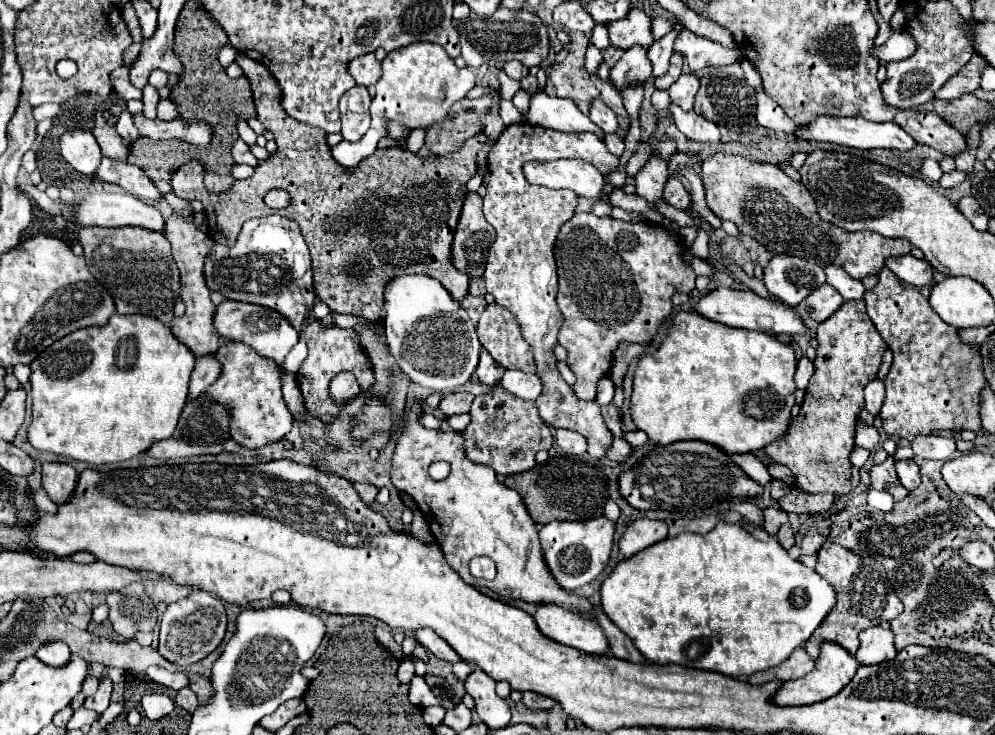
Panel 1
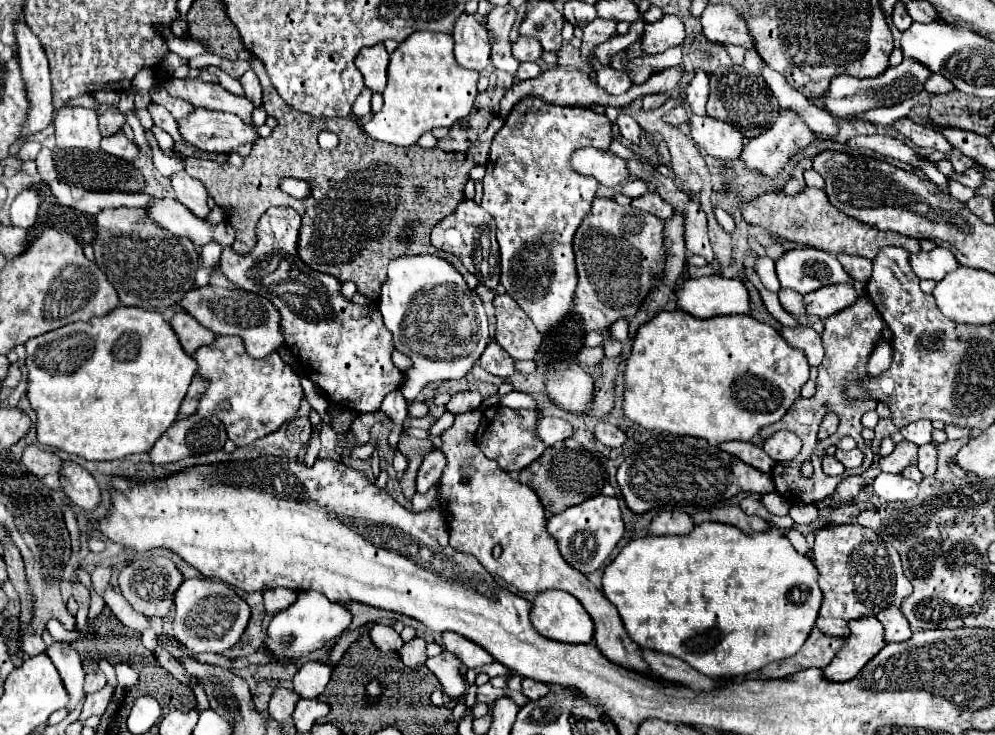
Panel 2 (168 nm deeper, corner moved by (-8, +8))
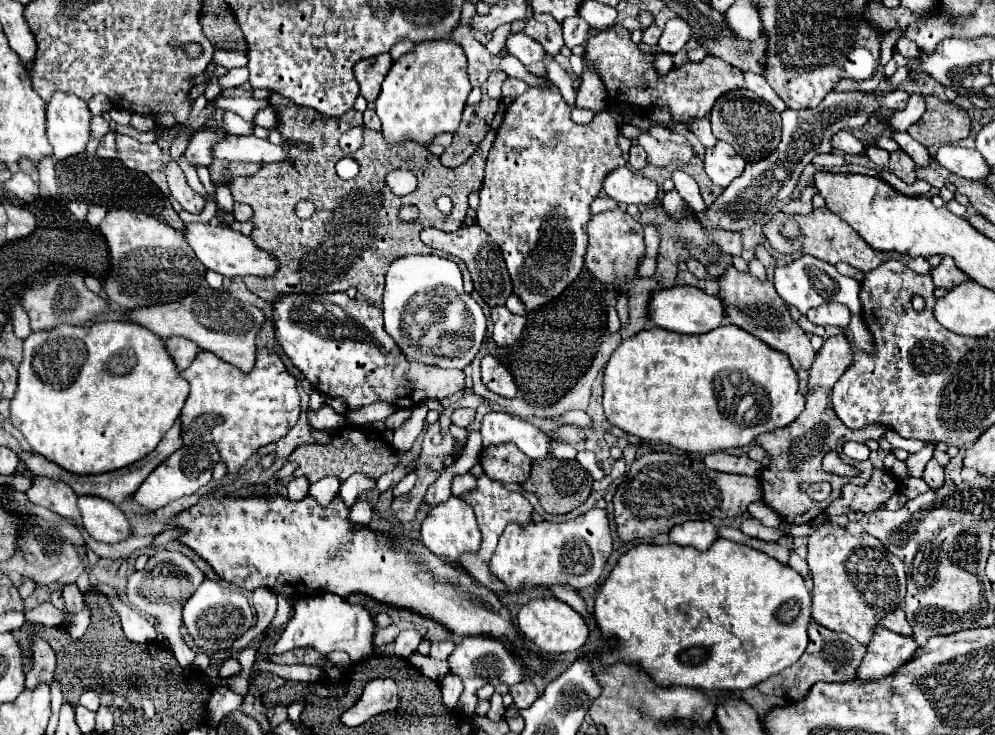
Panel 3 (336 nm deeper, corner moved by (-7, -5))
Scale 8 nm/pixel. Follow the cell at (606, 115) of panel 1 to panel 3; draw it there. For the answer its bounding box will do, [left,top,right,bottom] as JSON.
[628,144,646,170]

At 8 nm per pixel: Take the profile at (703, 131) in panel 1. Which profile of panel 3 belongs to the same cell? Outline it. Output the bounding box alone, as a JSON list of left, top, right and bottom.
[704,142,746,188]

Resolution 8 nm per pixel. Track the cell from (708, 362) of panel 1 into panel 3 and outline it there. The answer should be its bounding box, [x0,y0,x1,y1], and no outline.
[604,326,804,454]

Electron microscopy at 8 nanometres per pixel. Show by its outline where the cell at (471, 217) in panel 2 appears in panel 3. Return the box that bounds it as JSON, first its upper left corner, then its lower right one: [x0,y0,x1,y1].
[420,224,512,308]

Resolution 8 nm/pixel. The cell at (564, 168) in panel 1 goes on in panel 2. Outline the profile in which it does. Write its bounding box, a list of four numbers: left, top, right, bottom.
[571,147,627,187]

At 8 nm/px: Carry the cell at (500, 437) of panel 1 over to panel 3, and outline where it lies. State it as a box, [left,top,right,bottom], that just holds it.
[480,444,532,484]

